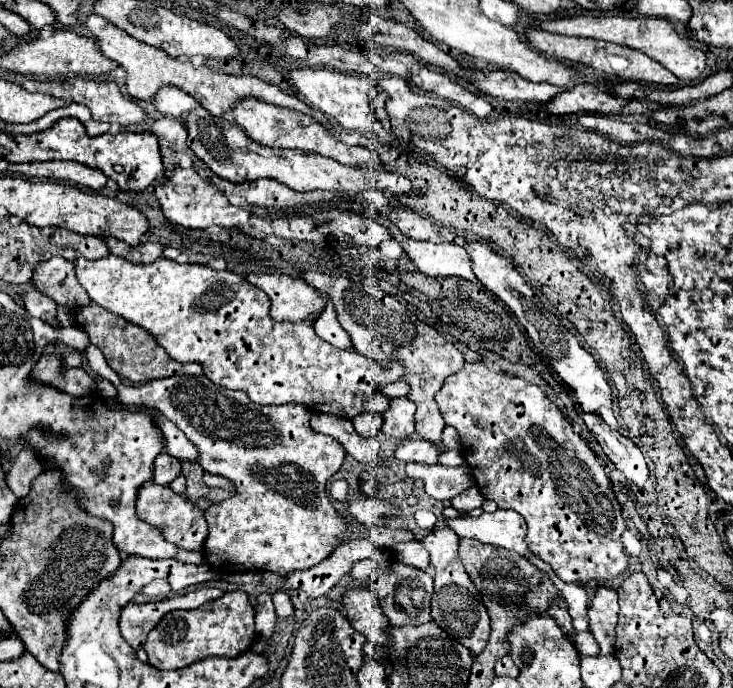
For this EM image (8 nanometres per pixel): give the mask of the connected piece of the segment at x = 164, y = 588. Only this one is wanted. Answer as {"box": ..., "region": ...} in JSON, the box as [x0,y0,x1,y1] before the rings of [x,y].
{"box":[142,581,170,597],"region":[[[152,581],[150,585],[146,585],[144,589],[142,589],[142,593],[146,593],[146,595],[150,595],[150,597],[166,597],[168,593],[170,593],[170,583],[168,581]]]}

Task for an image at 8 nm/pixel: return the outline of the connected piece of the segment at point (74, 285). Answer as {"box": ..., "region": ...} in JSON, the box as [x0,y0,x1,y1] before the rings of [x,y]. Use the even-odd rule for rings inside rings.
{"box":[32,257,90,307],"region":[[[52,257],[38,263],[32,273],[32,285],[62,307],[82,307],[82,303],[90,303],[74,275],[72,261],[64,257]]]}

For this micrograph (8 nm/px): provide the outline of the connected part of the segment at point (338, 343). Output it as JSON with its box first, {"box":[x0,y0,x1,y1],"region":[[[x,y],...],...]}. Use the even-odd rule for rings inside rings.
{"box":[314,292,352,349],"region":[[[320,292],[320,295],[322,295],[326,301],[326,309],[322,315],[316,319],[316,323],[314,323],[316,335],[320,335],[324,341],[328,341],[330,345],[334,345],[334,347],[338,347],[338,349],[350,349],[350,347],[352,347],[350,335],[340,327],[331,299],[326,293]]]}

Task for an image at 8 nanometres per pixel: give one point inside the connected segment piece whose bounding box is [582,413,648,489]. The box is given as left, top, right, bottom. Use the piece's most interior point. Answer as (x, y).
(622, 451)

